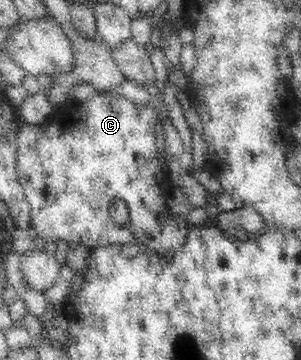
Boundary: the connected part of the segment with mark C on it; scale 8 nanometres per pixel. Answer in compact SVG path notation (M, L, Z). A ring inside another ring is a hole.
M96 92L92 97L80 103L80 109L78 109L78 125L50 125L44 124L44 126L21 124L20 132L17 135L17 159L18 159L18 178L20 178L20 184L24 186L24 192L26 193L26 200L30 204L32 209L32 228L36 230L38 236L44 240L44 242L58 242L64 240L70 247L84 246L89 250L96 249L98 246L114 246L119 244L142 242L146 243L146 246L150 246L150 250L154 251L172 251L182 243L186 238L187 231L191 227L190 223L187 223L182 215L173 215L170 213L170 209L167 205L167 200L171 193L168 192L170 185L168 185L168 179L166 179L166 173L164 173L164 165L162 165L161 156L163 149L161 148L161 141L157 132L156 115L152 108L148 106L140 106L135 104L130 98L109 92ZM117 200L124 200L128 206L130 206L130 214L132 219L125 225L126 227L119 227L118 224L114 224L110 218L110 205L111 202Z

